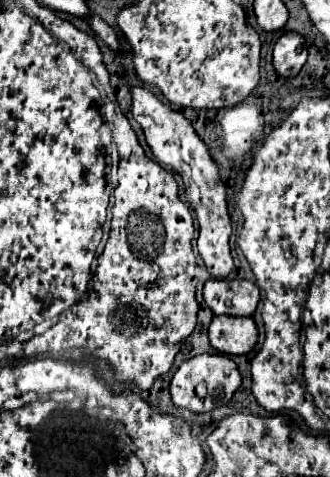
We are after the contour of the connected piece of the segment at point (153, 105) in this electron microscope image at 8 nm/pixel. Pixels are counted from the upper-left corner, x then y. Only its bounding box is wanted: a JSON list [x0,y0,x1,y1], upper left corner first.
[132,87,234,279]

